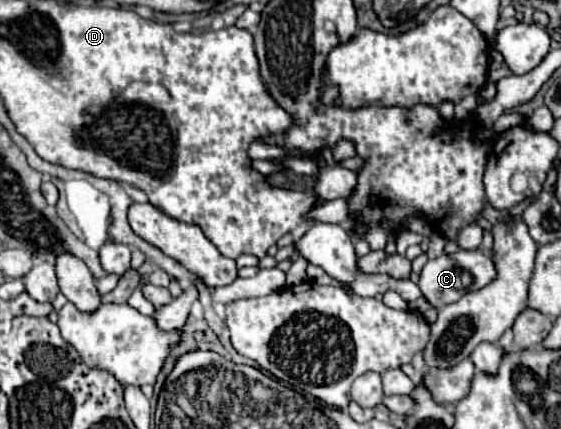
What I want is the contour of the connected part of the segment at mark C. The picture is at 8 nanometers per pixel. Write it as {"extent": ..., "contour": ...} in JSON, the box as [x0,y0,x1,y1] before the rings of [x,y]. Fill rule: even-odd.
{"extent":[419,251,495,309],"contour":[[[459,251],[459,253],[451,253],[451,255],[441,255],[437,259],[429,259],[421,271],[419,277],[419,287],[423,291],[423,297],[435,307],[441,309],[449,303],[459,301],[467,291],[479,291],[483,289],[487,283],[495,281],[495,263],[491,257],[487,257],[481,251]]]}

